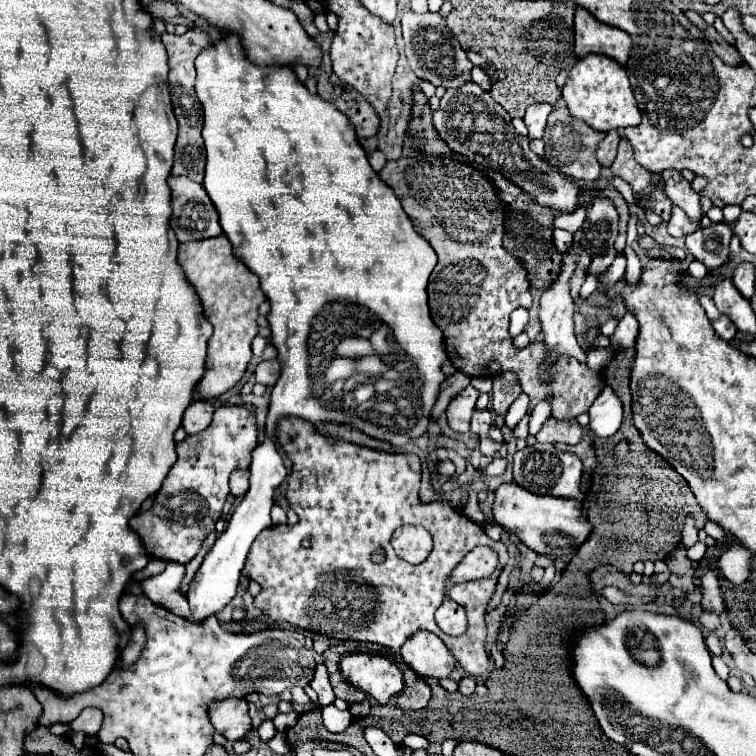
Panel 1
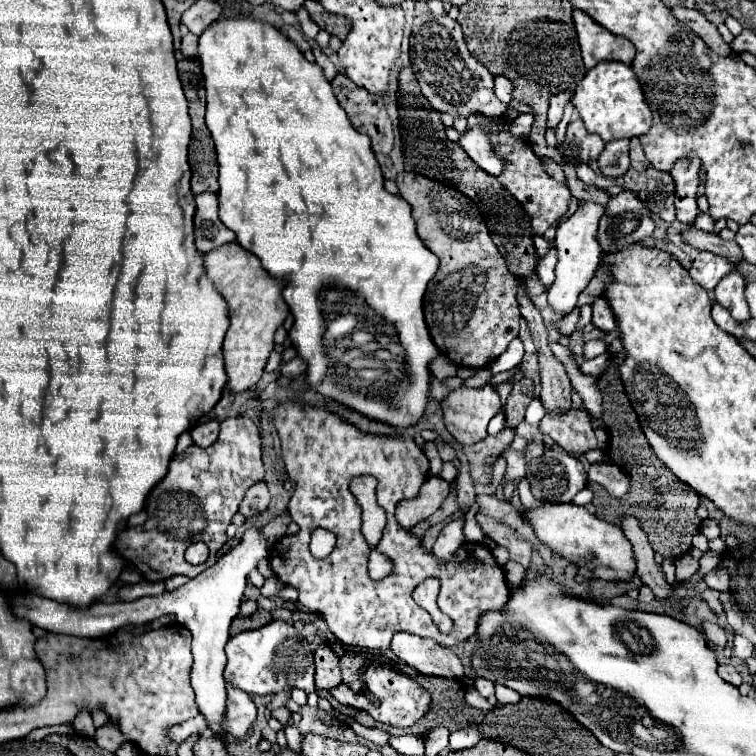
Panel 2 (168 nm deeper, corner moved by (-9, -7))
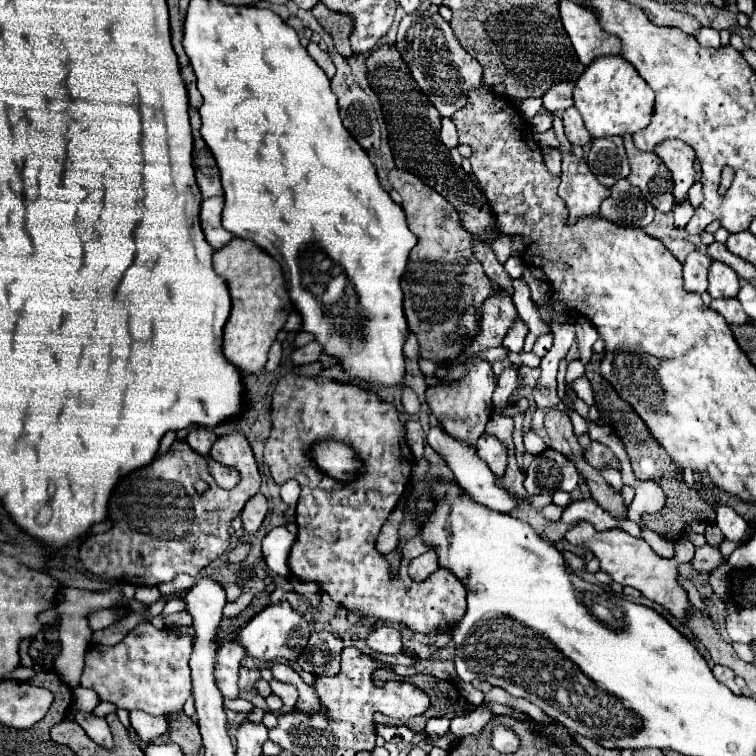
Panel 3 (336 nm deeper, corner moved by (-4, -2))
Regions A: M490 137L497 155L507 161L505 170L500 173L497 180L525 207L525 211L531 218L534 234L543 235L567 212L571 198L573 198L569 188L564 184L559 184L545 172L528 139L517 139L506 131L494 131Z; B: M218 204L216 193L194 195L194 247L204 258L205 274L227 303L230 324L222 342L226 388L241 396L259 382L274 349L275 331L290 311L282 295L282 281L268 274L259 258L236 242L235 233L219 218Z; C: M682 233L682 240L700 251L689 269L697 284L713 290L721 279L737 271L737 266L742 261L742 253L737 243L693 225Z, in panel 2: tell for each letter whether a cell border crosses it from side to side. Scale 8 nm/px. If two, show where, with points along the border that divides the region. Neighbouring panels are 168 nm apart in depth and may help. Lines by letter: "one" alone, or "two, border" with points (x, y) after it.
A: one
B: two, border (235, 241), (228, 241), (223, 245), (213, 247), (202, 255)
C: two, border (699, 250), (708, 249), (738, 264)

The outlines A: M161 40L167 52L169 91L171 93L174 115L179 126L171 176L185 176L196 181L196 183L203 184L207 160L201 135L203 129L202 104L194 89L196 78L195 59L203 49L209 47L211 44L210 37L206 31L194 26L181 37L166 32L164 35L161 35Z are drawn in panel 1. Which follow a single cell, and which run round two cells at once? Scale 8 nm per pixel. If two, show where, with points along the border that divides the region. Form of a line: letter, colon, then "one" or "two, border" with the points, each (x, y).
A: one

